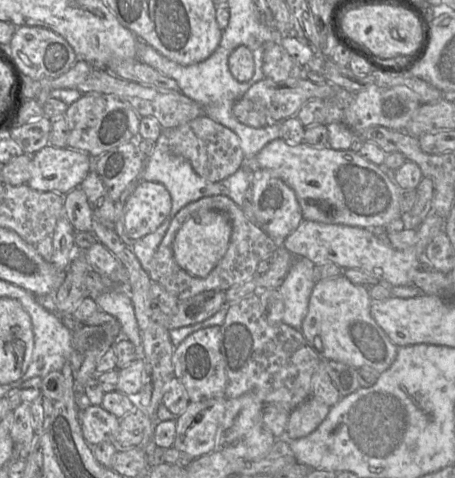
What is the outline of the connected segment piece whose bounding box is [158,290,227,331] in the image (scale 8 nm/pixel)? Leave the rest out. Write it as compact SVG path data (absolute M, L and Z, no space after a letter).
M209 290L190 298L179 300L172 313L161 313L158 323L169 331L200 323L227 305L226 291Z

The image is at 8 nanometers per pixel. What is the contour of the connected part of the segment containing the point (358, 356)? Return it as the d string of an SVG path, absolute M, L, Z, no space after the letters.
M343 274L324 279L313 287L301 332L323 360L333 360L356 369L371 367L379 373L396 359L398 348L373 319L369 287L350 282Z

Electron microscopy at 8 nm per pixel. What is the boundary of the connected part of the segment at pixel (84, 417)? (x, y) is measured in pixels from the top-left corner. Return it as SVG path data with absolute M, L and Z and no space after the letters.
M89 405L80 410L79 421L83 437L89 445L113 442L120 429L120 419L101 405Z

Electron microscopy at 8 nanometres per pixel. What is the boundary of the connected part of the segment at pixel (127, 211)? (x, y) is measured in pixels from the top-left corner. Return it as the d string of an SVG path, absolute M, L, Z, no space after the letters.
M139 181L123 209L127 236L138 240L154 232L169 216L171 208L170 193L163 184Z

